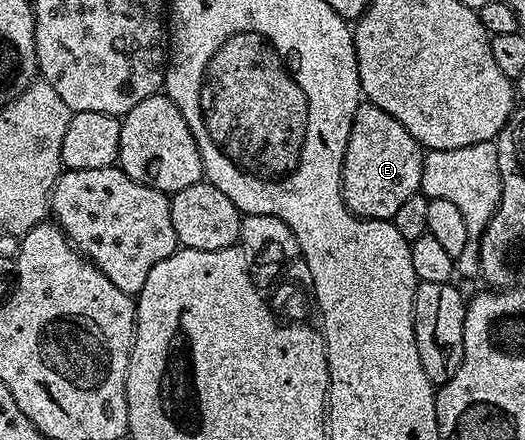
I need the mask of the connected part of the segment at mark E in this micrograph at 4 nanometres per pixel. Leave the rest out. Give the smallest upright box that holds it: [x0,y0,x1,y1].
[343,102,424,220]

